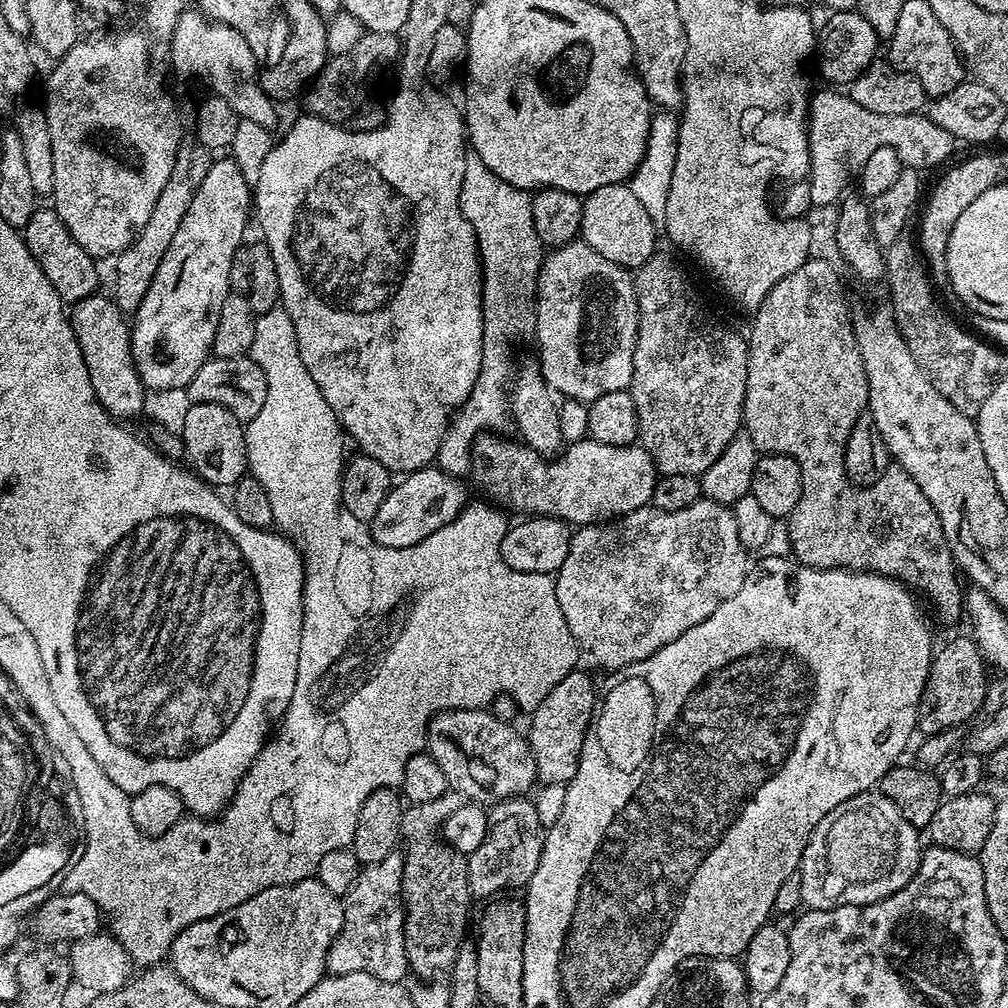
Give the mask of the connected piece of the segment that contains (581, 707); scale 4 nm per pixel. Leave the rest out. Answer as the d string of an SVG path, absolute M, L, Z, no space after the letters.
M573 670L542 698L538 707L531 709L532 721L526 729L526 739L532 752L537 781L546 785L567 785L577 772L578 758L582 754L582 742L588 733L588 725L598 708L596 684L581 670Z

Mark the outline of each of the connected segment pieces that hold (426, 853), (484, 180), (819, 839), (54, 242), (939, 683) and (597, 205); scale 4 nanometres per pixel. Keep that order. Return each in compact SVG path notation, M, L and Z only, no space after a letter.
M447 790L440 798L431 799L421 804L409 803L404 809L400 835L405 841L412 843L412 849L403 853L404 873L402 874L402 894L404 895L404 945L406 958L411 975L424 982L432 982L451 969L454 958L460 949L460 943L466 939L464 932L468 928L468 903L474 900L471 887L468 885L468 856L462 852L455 852L453 848L439 846L438 837L441 835L446 818L458 810L458 806L466 800L460 793Z
M475 154L465 155L466 160L466 174L462 178L462 190L460 191L460 209L465 218L470 222L470 226L476 235L476 243L480 246L480 266L482 269L482 303L484 306L484 349L482 350L482 366L478 378L474 382L474 390L468 395L468 400L465 404L461 404L458 411L453 415L449 425L448 433L442 438L442 446L440 447L440 455L438 457L438 467L448 472L454 477L464 478L469 475L472 466L472 444L475 442L478 435L485 430L500 430L504 423L509 423L510 409L509 409L509 388L508 379L510 381L514 376L514 366L512 368L512 336L528 336L533 335L536 328L536 279L540 273L540 264L546 255L546 249L540 243L538 238L538 230L534 230L534 218L532 217L532 202L529 193L523 188L516 188L510 182L506 182L502 178L498 178L498 174L494 174L486 166L486 162L482 162L482 158L478 158Z
M878 790L846 798L842 806L834 806L834 810L830 810L830 814L814 826L806 842L799 866L802 876L801 905L808 910L826 910L835 908L837 904L873 904L885 900L909 884L920 869L920 836L918 829L902 818L902 810L898 810L898 806L894 806L894 802Z
M51 206L37 207L34 214L30 214L30 222L22 230L22 235L30 254L38 262L42 274L50 278L50 286L63 298L65 305L77 304L88 296L97 295L100 284L100 272L96 269L97 261L66 230L62 218L58 218L56 209Z
M971 635L956 636L935 649L932 665L922 690L918 706L917 729L925 737L966 725L972 715L979 713L986 698L990 672L984 663L984 656L978 650Z
M627 183L598 186L598 190L583 197L583 202L579 239L598 250L602 258L610 258L610 262L618 266L635 270L642 267L651 256L657 255L657 221L652 220L650 214L646 214L642 202L638 202L634 190L630 190Z

